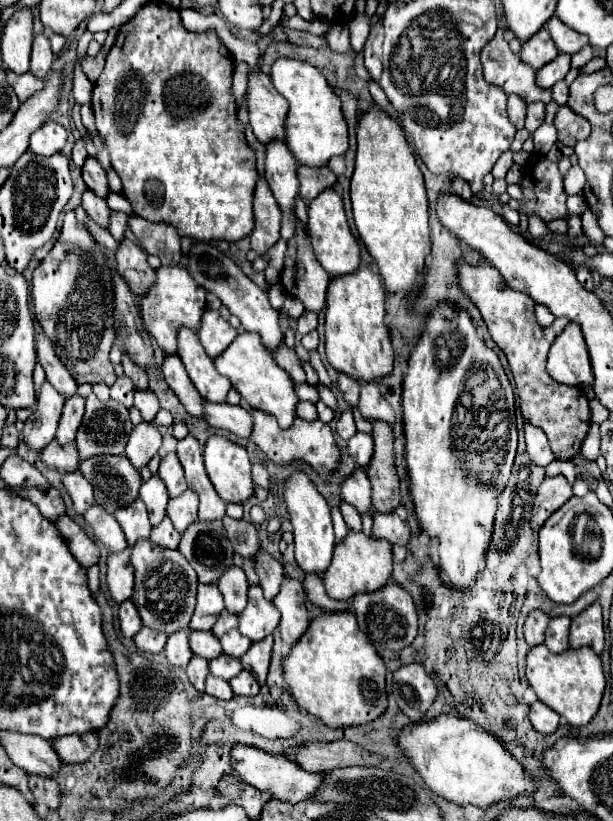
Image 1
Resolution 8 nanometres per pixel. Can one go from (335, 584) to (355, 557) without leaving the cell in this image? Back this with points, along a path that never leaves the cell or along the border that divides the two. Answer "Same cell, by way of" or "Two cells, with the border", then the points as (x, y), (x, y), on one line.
Same cell, by way of (344, 568)

